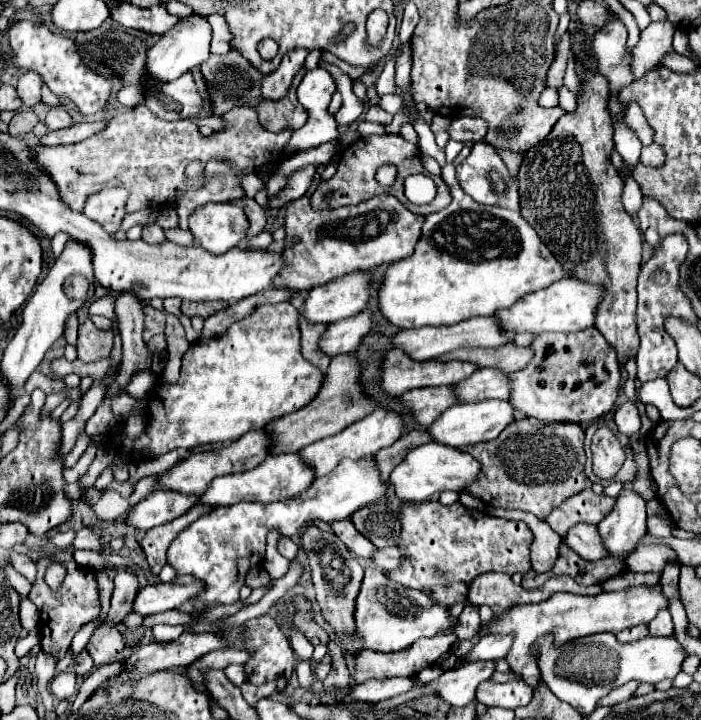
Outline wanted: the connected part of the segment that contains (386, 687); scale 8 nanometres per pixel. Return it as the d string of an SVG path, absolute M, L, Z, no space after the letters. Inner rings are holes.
M387 678L387 680L367 680L359 686L353 686L347 690L349 698L359 700L359 702L383 702L389 700L401 692L411 690L413 686L417 686L417 682L413 678Z

